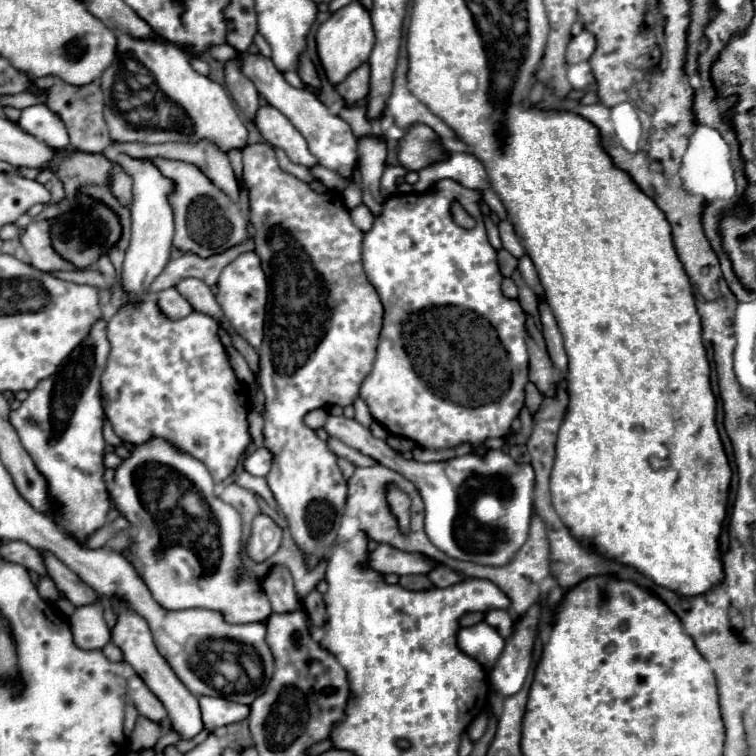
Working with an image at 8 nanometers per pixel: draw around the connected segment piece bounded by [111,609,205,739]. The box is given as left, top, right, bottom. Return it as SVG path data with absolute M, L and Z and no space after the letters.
M117 609L117 615L119 615L117 625L111 631L113 643L123 651L125 661L135 669L135 673L139 677L143 677L147 687L163 703L163 707L171 719L171 729L177 731L181 735L181 739L193 739L195 735L199 735L205 729L197 697L179 681L179 677L173 673L173 669L163 659L163 655L157 651L151 631L147 629L147 621L143 621L143 617L135 617L135 613L127 613L127 609L123 609L123 613L119 613L119 609Z

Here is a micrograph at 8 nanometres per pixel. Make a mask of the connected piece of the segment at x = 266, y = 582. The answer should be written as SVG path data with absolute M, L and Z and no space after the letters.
M273 567L271 573L261 579L261 587L265 589L275 613L291 613L301 609L301 599L293 589L293 579L287 567Z

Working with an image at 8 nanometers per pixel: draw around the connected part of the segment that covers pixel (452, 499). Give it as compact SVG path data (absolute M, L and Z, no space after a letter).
M327 415L323 429L329 433L329 437L341 439L349 447L361 451L363 455L369 455L377 459L381 465L401 473L419 489L425 503L425 533L431 539L431 543L441 551L445 551L449 557L455 557L461 561L475 561L483 565L505 565L519 549L515 547L515 541L527 539L531 511L533 511L531 495L535 487L535 471L531 465L521 465L513 461L507 453L497 449L491 449L487 457L463 455L463 457L453 457L449 461L439 461L439 463L419 463L419 461L409 461L399 457L383 439L375 439L371 431L359 425L355 419Z

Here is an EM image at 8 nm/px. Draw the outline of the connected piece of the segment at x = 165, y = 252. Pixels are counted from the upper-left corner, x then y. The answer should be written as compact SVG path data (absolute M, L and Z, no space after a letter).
M108 151L105 156L109 161L117 163L123 167L123 171L133 179L133 203L131 203L131 245L125 255L123 263L123 287L127 293L135 295L137 301L147 297L147 285L165 269L169 255L171 255L171 241L175 233L175 223L173 223L173 207L169 203L169 195L173 193L175 185L169 177L165 177L159 167L155 165L153 157L129 157L126 154L110 156Z

